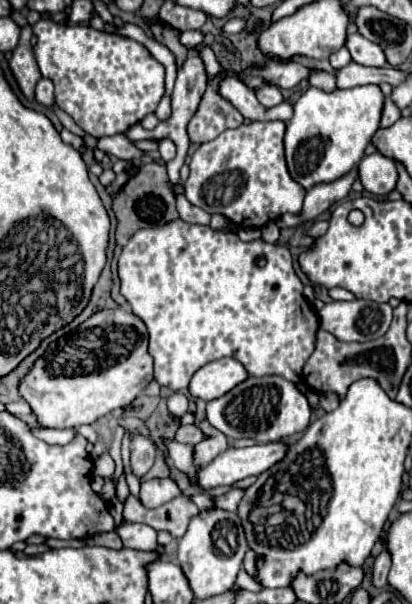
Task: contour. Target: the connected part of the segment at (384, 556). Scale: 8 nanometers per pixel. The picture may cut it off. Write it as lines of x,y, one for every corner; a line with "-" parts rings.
381,551
377,557
375,557
375,565
373,565
373,585
375,587
385,587
387,585
387,573
389,573
389,567
391,567
391,557
387,551

